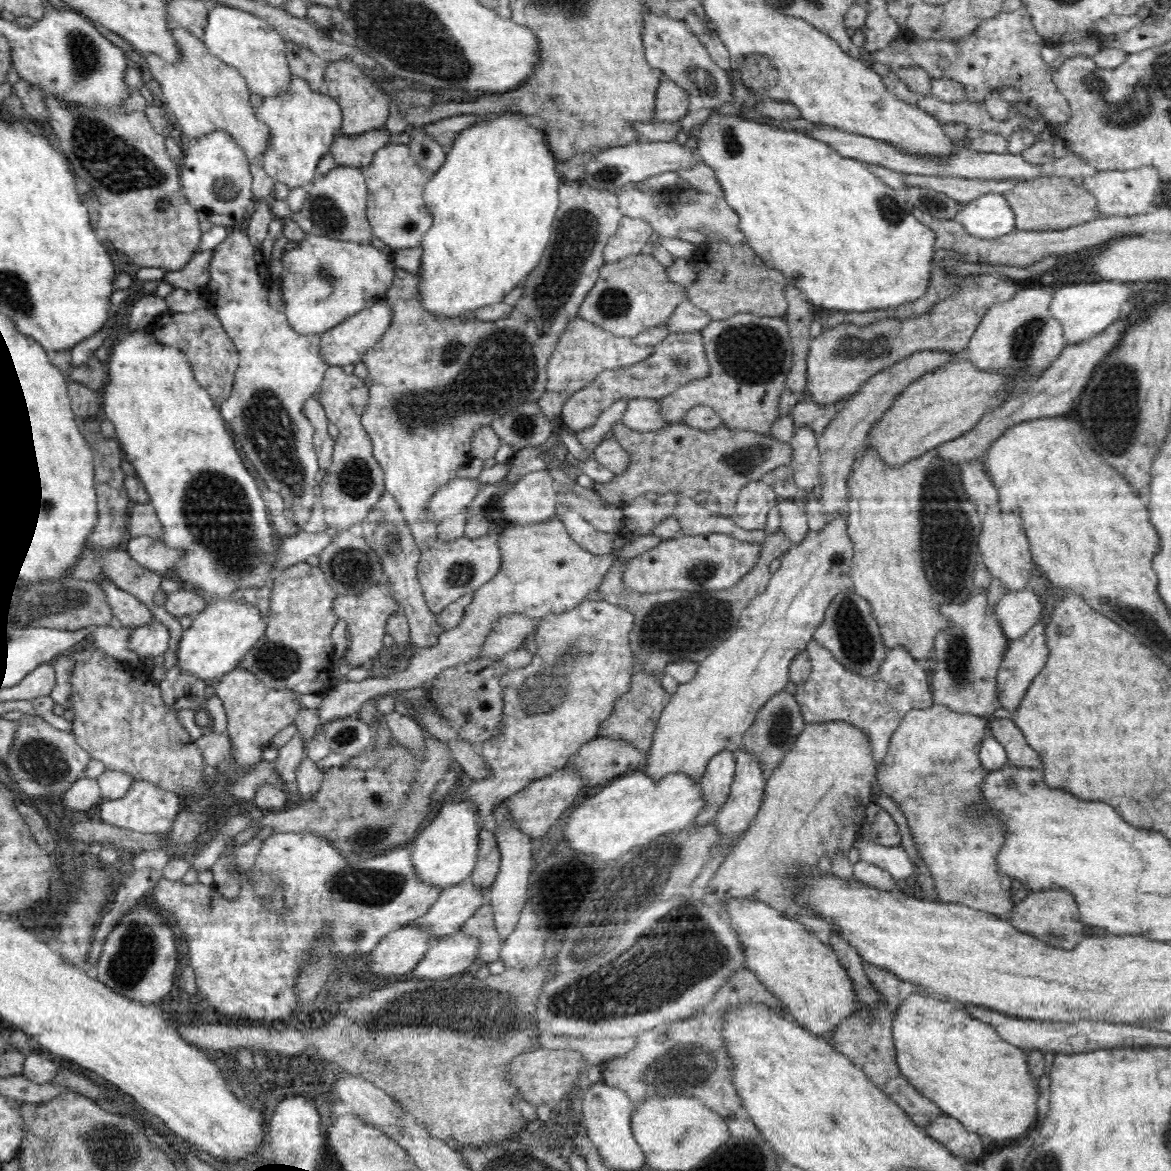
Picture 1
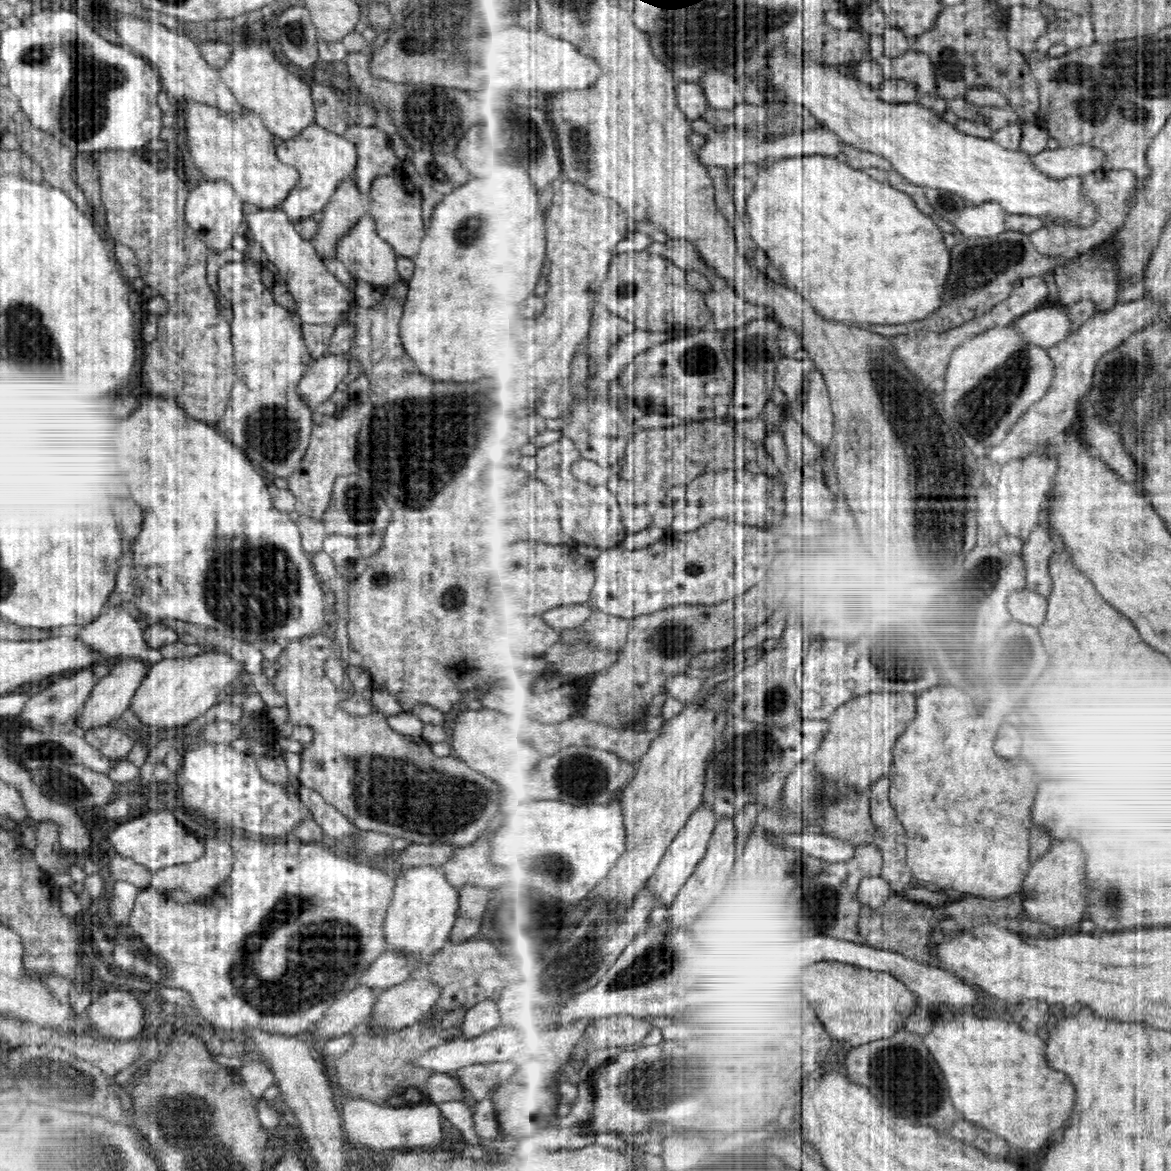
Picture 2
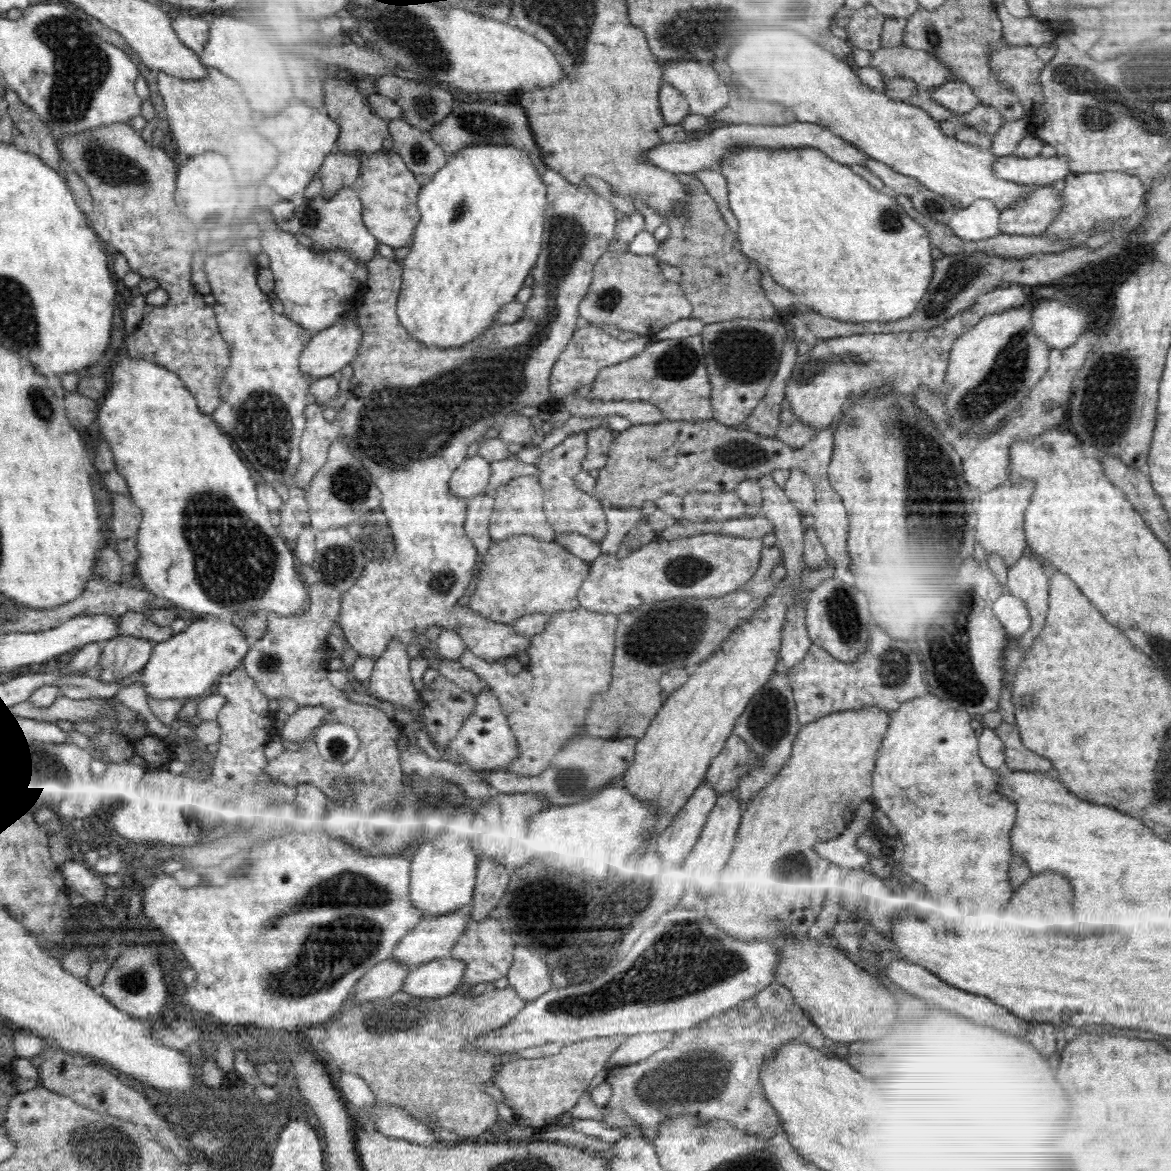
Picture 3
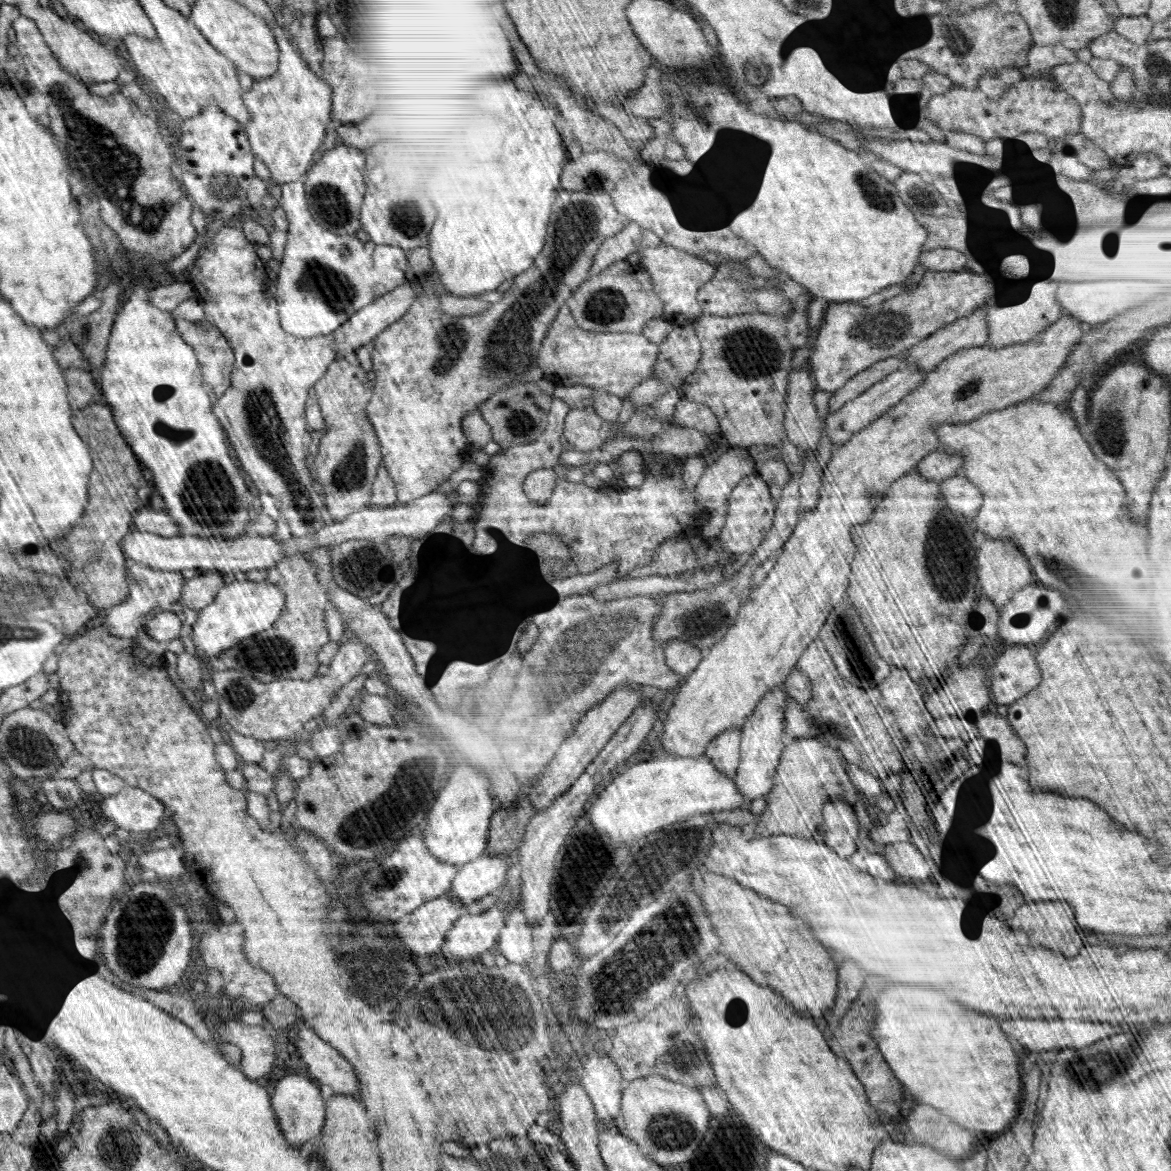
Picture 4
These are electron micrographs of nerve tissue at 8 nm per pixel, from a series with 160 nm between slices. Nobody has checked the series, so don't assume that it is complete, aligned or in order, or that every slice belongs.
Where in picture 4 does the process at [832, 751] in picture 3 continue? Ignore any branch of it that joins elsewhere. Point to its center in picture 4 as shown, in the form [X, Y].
[809, 774]

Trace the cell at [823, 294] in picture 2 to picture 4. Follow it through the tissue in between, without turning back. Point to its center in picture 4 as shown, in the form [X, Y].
[818, 213]

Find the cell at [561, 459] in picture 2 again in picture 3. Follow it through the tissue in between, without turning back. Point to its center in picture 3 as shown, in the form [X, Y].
[569, 510]

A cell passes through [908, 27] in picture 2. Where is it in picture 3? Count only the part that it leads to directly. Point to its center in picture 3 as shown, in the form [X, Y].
[895, 4]

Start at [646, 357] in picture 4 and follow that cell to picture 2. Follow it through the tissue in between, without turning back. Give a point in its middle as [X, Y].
[639, 341]

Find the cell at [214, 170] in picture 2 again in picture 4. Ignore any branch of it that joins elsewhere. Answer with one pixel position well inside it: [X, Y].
[190, 74]

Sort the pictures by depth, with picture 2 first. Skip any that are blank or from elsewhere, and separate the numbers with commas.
2, 3, 1, 4

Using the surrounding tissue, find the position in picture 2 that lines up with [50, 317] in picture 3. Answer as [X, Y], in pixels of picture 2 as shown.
[59, 325]

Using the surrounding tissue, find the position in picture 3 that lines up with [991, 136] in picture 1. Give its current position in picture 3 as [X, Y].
[982, 135]

